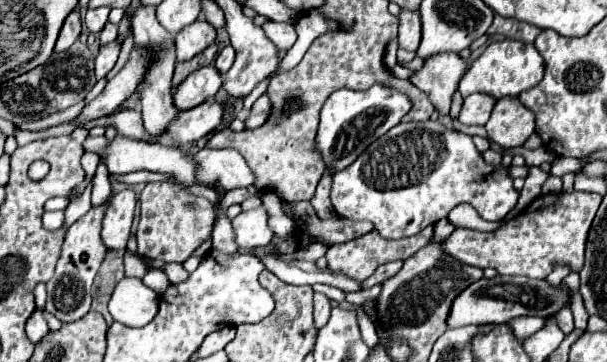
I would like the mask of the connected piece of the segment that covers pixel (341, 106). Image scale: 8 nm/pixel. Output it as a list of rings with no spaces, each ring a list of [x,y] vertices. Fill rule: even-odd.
[[[371,86],[363,92],[337,90],[331,94],[321,110],[321,124],[315,138],[315,150],[319,152],[325,168],[335,174],[351,166],[373,140],[399,124],[403,114],[407,114],[407,108],[411,108],[409,98],[385,86]]]

